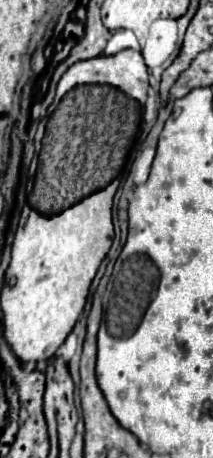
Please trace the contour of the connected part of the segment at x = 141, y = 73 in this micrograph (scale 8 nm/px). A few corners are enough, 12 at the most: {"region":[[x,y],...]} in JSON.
{"region":[[140,51],[78,61],[56,93],[106,83],[144,103],[148,69]]}

